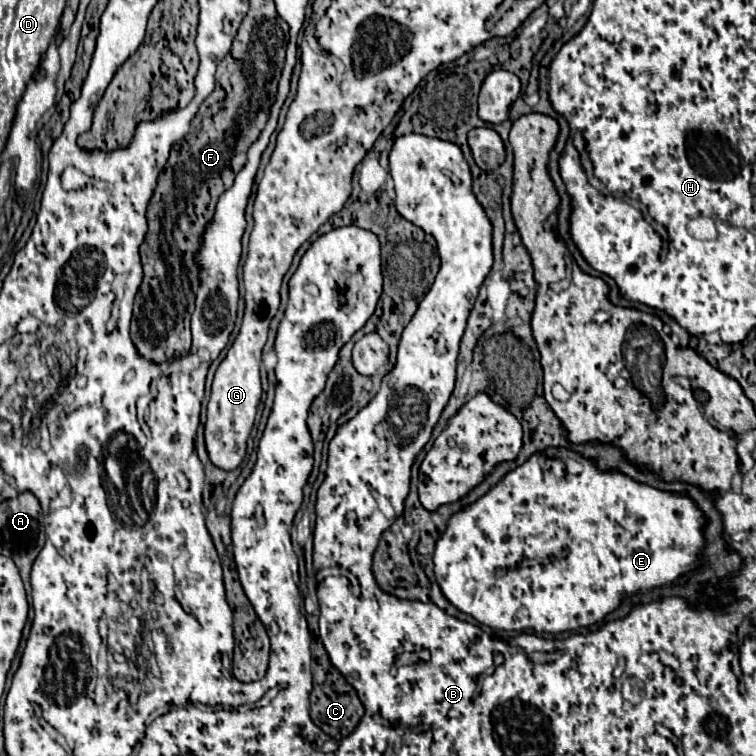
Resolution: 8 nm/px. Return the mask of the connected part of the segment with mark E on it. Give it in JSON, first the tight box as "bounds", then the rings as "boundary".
{"bounds":[433,454,703,632],"boundary":[[[533,454],[523,466],[509,472],[491,492],[487,492],[483,498],[479,498],[469,508],[457,512],[451,516],[445,534],[435,544],[433,564],[435,564],[435,578],[441,586],[445,598],[459,608],[461,612],[473,616],[477,622],[487,624],[491,628],[499,630],[535,630],[535,632],[567,632],[581,626],[595,624],[603,620],[615,606],[621,602],[623,594],[631,594],[641,590],[651,590],[655,586],[669,586],[675,580],[685,580],[685,572],[695,568],[699,564],[697,554],[703,550],[703,518],[695,504],[685,496],[675,496],[669,492],[659,492],[651,486],[637,484],[625,474],[619,472],[601,472],[593,462],[587,462],[587,470],[583,470],[579,476],[567,476],[563,472],[563,462],[559,458],[549,458],[545,454]]]}

